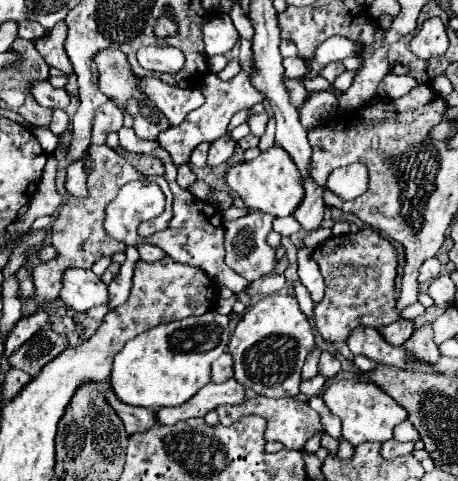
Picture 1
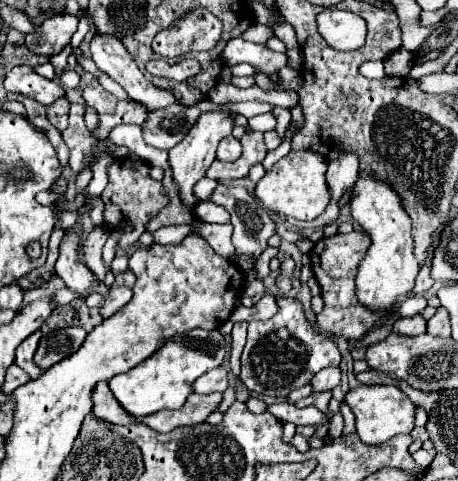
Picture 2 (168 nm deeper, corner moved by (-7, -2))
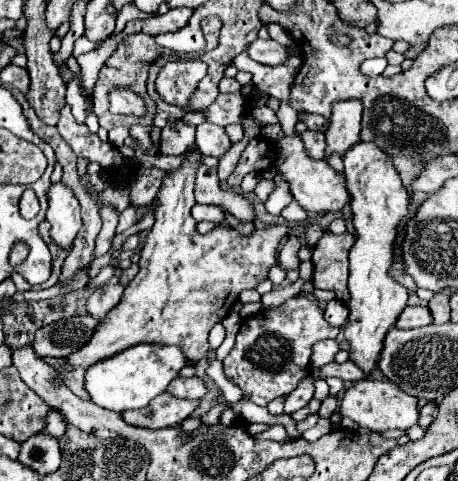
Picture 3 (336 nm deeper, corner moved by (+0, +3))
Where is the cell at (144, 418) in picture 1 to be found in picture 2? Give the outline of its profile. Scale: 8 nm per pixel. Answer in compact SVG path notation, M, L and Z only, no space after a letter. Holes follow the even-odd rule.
M99 382L93 390L93 412L111 424L139 422L139 418L125 414L125 410L119 406L119 402L115 402L115 396L111 394L107 382Z

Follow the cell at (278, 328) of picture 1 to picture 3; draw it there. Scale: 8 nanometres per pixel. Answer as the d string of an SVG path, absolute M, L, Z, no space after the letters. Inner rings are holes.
M292 297L280 307L260 311L242 321L236 335L236 345L222 361L226 377L242 389L242 395L260 407L266 407L276 397L288 395L298 381L310 375L312 345L320 339L336 339L338 327L324 321L318 301L308 297Z

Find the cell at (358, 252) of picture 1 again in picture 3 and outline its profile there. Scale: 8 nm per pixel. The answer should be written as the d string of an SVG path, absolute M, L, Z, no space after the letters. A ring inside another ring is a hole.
M324 233L322 239L314 247L312 263L314 263L314 287L316 289L332 289L336 299L342 303L348 301L348 251L354 245L354 235L334 235Z

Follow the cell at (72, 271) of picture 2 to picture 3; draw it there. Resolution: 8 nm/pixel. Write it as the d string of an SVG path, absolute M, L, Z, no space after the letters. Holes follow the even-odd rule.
M62 181L52 183L48 189L48 213L46 219L52 223L52 239L64 247L70 249L72 241L82 225L80 221L80 205L72 189L64 185Z

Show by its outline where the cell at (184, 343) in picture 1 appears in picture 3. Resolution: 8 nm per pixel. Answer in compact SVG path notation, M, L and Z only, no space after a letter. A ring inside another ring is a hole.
M132 345L132 349L124 349L124 353L116 353L116 357L106 357L104 361L86 369L84 389L90 399L110 411L126 411L146 407L154 397L166 391L168 383L178 377L178 371L186 365L186 357L180 347L168 345Z

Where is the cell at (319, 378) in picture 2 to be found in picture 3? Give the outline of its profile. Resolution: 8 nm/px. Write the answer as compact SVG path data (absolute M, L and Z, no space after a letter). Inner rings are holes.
M310 375L310 377L306 377L304 381L300 381L300 385L298 385L292 393L286 395L286 399L284 399L284 413L294 413L294 411L298 411L300 407L308 405L308 401L310 401L312 395L314 395L312 383L314 383L314 377Z

